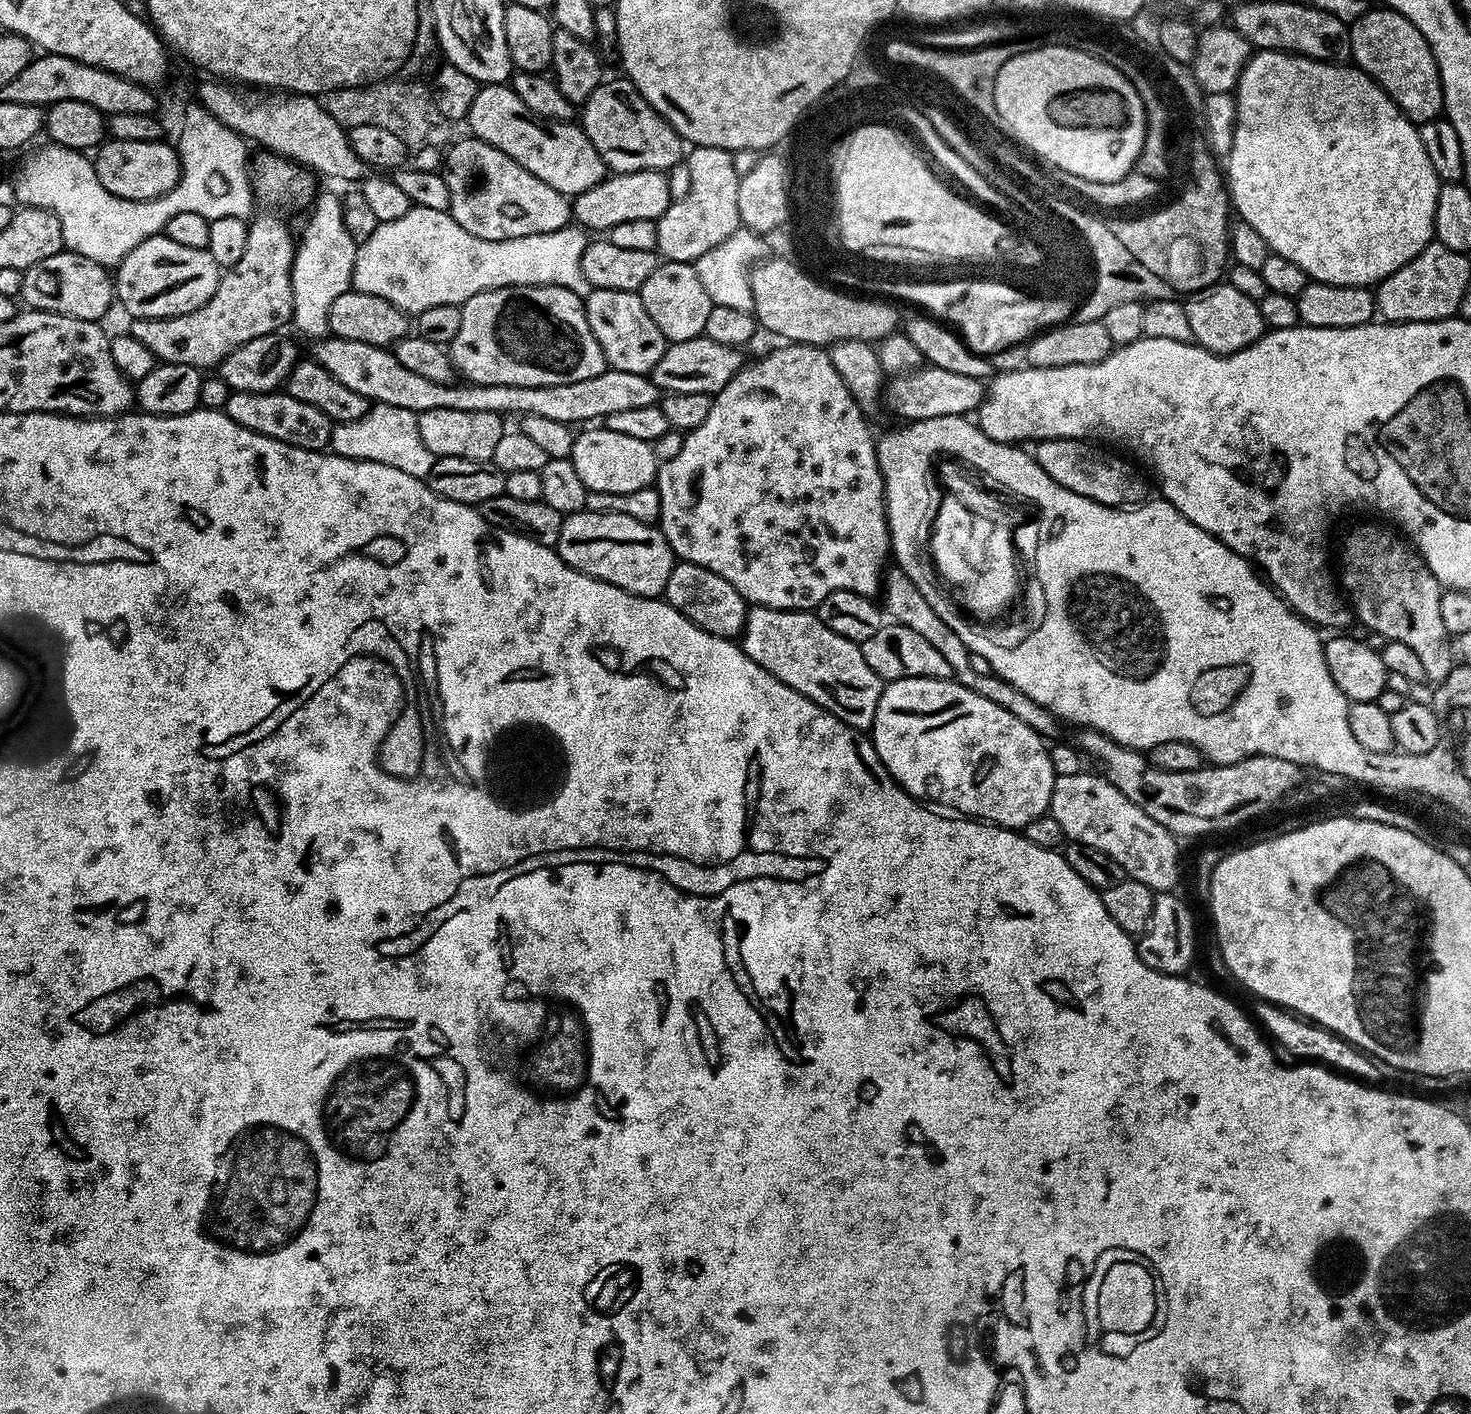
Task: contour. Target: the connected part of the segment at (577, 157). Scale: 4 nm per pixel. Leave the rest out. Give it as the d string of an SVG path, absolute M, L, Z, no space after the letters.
M507 83L486 84L474 98L474 106L470 106L466 124L472 127L471 135L478 140L485 140L490 146L502 150L518 166L530 170L546 186L554 186L564 196L575 198L598 186L606 175L604 159L594 150L594 142L584 132L579 123L554 122L546 118L538 118L534 110L529 110L514 94Z

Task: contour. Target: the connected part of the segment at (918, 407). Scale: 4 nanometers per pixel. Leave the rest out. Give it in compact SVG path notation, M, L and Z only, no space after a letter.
M921 366L911 372L893 375L883 389L882 400L885 405L888 403L888 408L894 415L904 419L901 421L911 422L947 416L967 417L979 409L985 395L984 380L966 378L966 374L953 374L950 370Z

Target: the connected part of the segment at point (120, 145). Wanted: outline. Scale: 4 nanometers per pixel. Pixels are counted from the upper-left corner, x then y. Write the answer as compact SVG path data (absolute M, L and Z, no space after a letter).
M111 138L94 152L96 177L110 194L123 200L153 200L170 190L180 177L180 153L175 147L164 144L163 139L154 142L122 142Z

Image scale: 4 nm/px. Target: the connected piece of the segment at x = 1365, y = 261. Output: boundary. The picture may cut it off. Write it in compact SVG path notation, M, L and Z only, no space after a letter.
M1257 51L1248 60L1237 82L1236 125L1234 142L1226 157L1226 183L1231 207L1239 219L1245 220L1262 238L1266 238L1269 249L1282 258L1290 258L1294 266L1302 266L1309 281L1334 286L1354 286L1366 288L1375 286L1394 270L1406 266L1426 245L1433 243L1436 231L1436 207L1442 181L1434 174L1434 166L1422 146L1422 138L1417 125L1395 104L1365 72L1355 66L1326 64L1322 60L1312 60L1309 56L1297 56L1291 52Z

